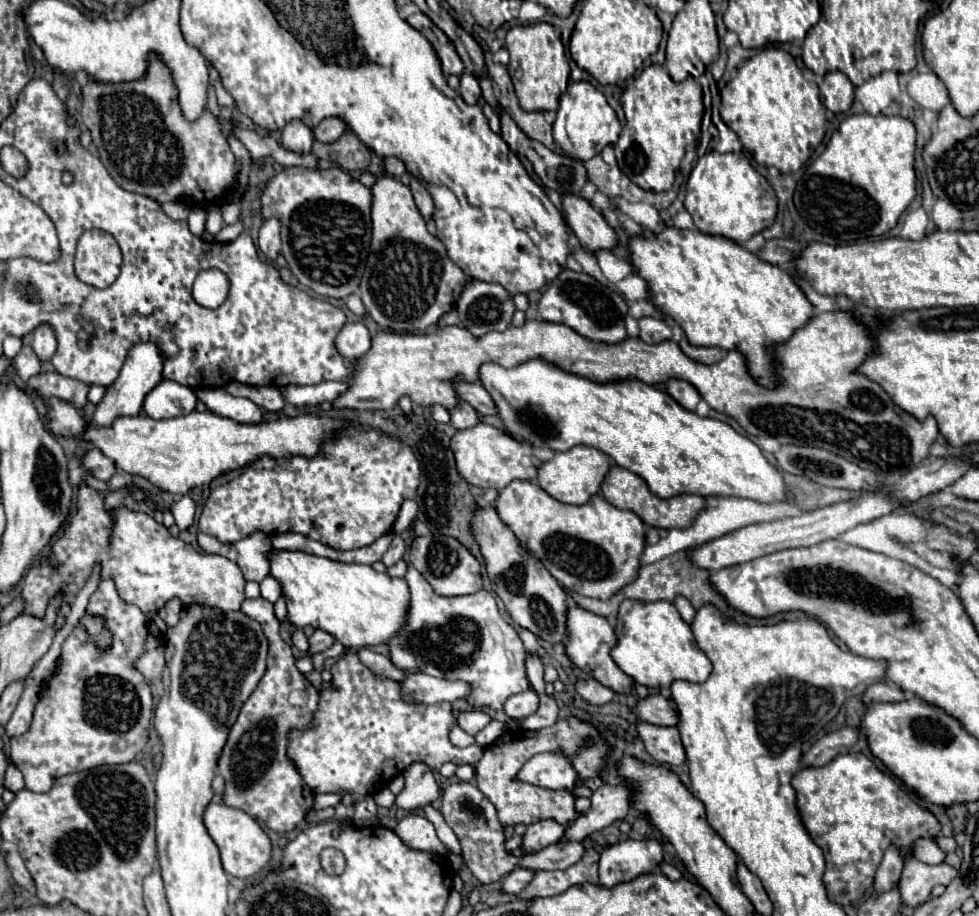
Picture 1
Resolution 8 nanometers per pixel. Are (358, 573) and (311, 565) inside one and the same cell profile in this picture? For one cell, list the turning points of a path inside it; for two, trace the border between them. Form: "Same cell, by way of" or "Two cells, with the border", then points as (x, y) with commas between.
Same cell, by way of (335, 568)

